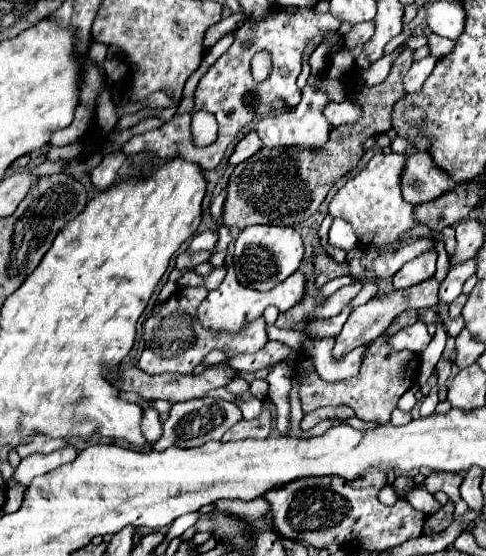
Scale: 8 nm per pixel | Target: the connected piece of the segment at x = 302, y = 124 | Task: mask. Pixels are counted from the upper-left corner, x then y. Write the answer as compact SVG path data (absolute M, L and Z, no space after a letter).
M310 85L304 87L302 91L302 101L294 109L286 109L274 115L258 117L256 119L256 133L264 147L278 147L278 145L308 145L308 147L318 147L326 143L326 137L330 133L330 123L322 117L322 105L328 103L328 97Z

